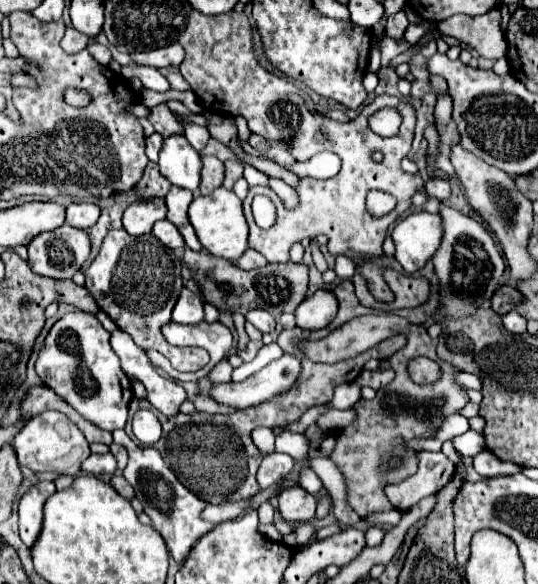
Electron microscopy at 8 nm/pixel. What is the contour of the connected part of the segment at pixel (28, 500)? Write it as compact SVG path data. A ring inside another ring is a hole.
M41 482L29 488L19 500L19 530L21 530L21 540L27 548L31 548L41 534L43 504L53 492L55 492L53 482Z

